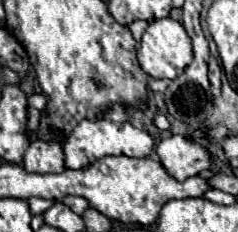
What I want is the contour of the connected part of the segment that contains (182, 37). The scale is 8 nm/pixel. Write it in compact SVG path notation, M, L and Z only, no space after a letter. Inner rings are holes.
M161 18L149 22L137 58L149 76L173 80L193 60L193 46L181 22Z

